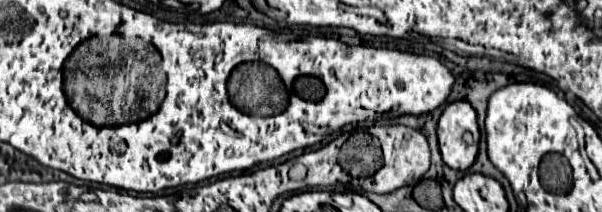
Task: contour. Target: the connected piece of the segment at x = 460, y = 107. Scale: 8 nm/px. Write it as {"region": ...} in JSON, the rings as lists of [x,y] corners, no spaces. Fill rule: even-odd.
{"region":[[[452,101],[444,107],[440,121],[438,121],[438,143],[442,159],[448,167],[466,171],[478,153],[478,123],[476,123],[476,111],[468,101]],[[470,131],[472,141],[466,143],[462,135]]]}

